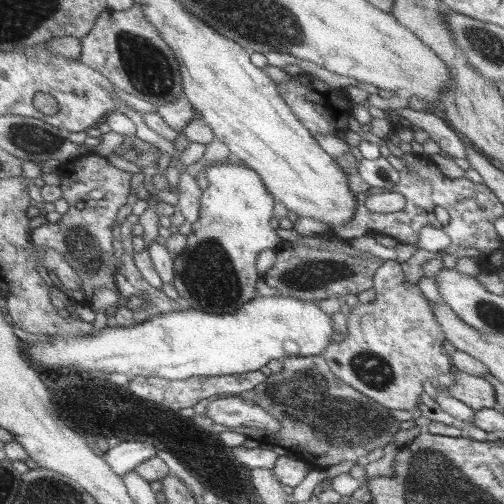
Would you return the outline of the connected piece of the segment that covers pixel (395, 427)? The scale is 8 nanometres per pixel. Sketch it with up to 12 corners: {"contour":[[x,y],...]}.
{"contour":[[282,357],[241,392],[282,427],[262,445],[312,469],[394,442],[390,409],[325,358]]}

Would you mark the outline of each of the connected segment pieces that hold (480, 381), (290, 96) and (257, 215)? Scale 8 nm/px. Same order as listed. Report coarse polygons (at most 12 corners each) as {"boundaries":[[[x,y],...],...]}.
{"boundaries":[[[453,370],[450,396],[475,411],[496,408],[493,386],[483,377]],[[291,76],[277,89],[312,137],[350,131],[344,88]],[[231,159],[208,187],[172,286],[230,314],[258,296],[256,256],[282,241],[276,201]]]}

